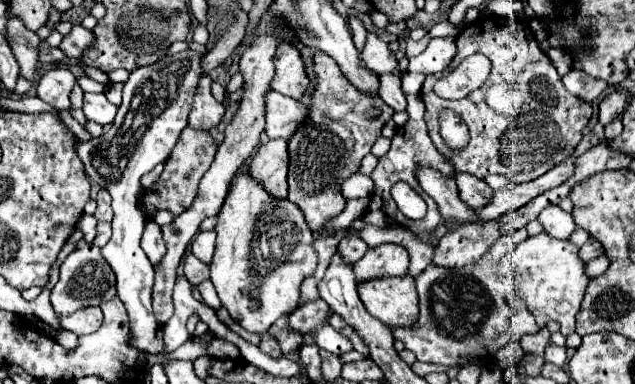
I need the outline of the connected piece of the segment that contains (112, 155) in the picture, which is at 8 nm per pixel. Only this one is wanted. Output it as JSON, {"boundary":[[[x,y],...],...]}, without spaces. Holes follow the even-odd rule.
{"boundary":[[[186,49],[176,55],[164,57],[154,65],[136,69],[124,83],[122,103],[118,107],[112,127],[106,131],[106,137],[102,135],[88,143],[78,141],[76,145],[88,179],[92,183],[98,183],[112,195],[112,237],[102,247],[102,257],[116,275],[116,291],[128,311],[130,345],[150,355],[162,355],[166,347],[162,327],[152,313],[154,269],[150,261],[146,261],[146,255],[140,247],[140,237],[146,225],[146,221],[142,221],[142,209],[138,209],[138,197],[142,197],[140,177],[170,157],[182,129],[186,127],[194,89],[204,75],[204,55],[206,53]],[[134,97],[144,97],[144,109],[132,103]]]}

